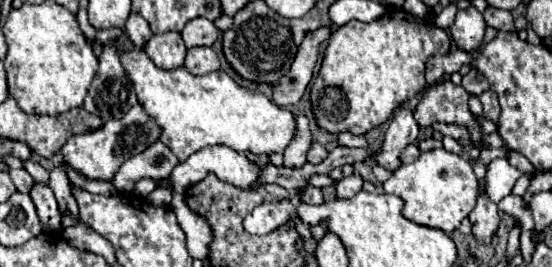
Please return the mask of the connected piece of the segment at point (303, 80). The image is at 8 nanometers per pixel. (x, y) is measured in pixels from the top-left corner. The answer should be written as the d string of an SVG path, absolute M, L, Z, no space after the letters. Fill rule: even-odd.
M322 27L322 29L310 31L304 37L302 45L298 47L298 53L294 57L292 67L272 87L272 99L276 105L288 107L288 105L296 105L302 99L302 95L312 79L316 61L318 61L320 43L330 37L330 31L332 31L330 27Z

